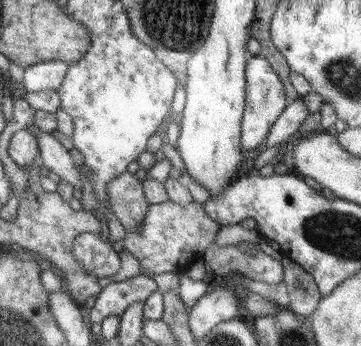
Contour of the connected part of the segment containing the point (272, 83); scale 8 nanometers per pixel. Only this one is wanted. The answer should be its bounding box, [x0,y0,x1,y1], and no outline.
[242,55,288,151]

